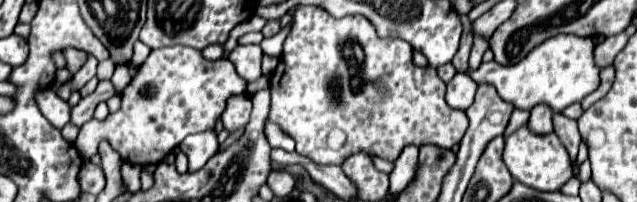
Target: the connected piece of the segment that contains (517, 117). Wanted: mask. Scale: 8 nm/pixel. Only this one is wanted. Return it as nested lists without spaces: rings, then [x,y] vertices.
[[[514,110],[514,112],[512,112],[512,118],[510,118],[510,122],[508,122],[508,126],[506,126],[506,130],[504,130],[502,136],[512,134],[516,128],[524,126],[526,120],[528,120],[528,112],[524,112],[524,110]]]

